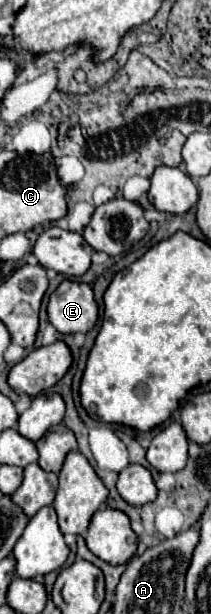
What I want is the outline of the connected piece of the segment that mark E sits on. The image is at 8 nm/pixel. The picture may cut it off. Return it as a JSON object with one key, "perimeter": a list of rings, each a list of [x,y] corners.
{"perimeter":[[[63,280],[51,294],[47,306],[49,322],[61,334],[75,334],[91,330],[99,320],[99,306],[93,288],[85,282]]]}

